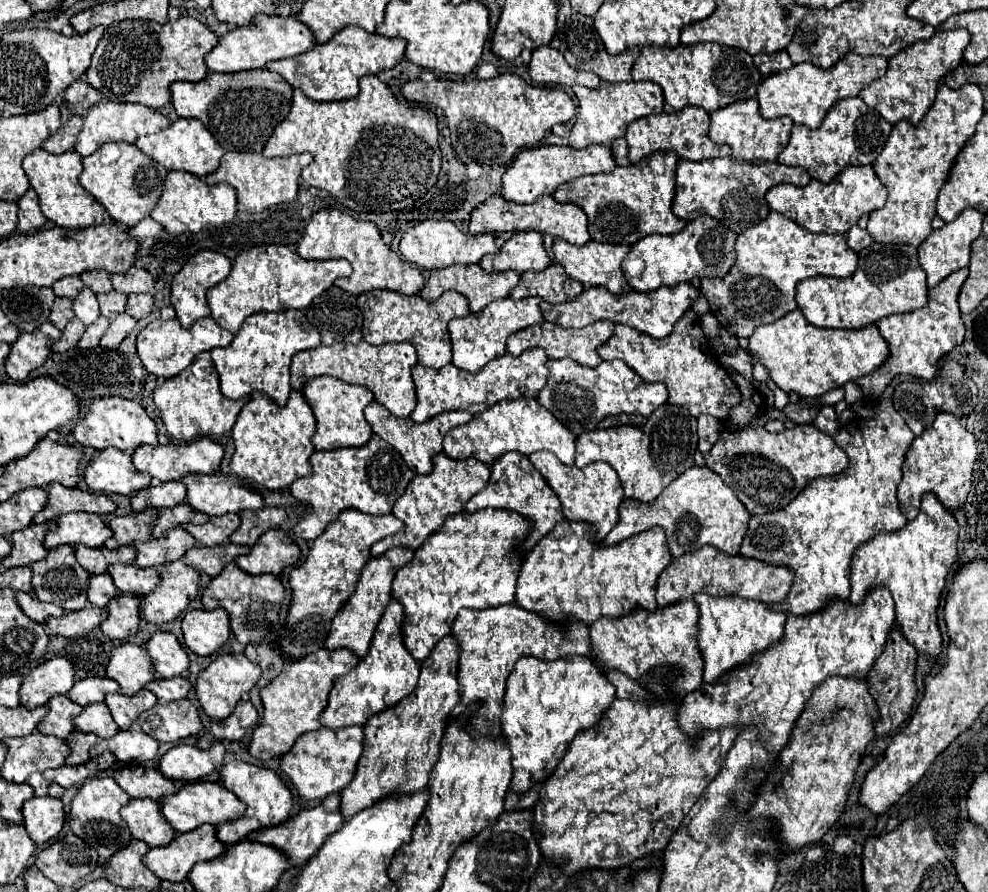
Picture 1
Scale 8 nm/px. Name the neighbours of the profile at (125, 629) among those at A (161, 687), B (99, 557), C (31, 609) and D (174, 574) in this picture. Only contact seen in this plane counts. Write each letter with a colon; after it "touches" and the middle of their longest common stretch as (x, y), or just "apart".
A: apart
B: apart
C: apart
D: touches (138, 608)

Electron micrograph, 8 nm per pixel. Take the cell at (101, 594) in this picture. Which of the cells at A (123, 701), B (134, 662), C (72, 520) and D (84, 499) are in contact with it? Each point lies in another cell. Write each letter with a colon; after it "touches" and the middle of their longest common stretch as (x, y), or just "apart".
A: apart
B: apart
C: apart
D: apart

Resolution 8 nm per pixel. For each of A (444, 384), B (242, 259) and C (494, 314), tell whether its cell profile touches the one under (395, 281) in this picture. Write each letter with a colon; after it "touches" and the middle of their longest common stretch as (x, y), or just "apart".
A: apart
B: touches (327, 260)
C: apart

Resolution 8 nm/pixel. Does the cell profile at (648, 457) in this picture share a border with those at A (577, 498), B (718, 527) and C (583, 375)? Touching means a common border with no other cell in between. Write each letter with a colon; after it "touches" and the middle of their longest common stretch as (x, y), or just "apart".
A: touches (610, 466)
B: touches (662, 489)
C: touches (587, 430)

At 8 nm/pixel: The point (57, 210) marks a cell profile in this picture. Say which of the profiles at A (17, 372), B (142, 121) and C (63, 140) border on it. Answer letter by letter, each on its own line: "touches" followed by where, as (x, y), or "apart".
A: apart
B: touches (78, 153)
C: touches (55, 153)

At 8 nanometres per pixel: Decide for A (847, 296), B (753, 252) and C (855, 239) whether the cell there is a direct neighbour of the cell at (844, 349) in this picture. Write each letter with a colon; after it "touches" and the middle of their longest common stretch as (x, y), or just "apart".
A: touches (828, 327)
B: touches (770, 322)
C: apart

